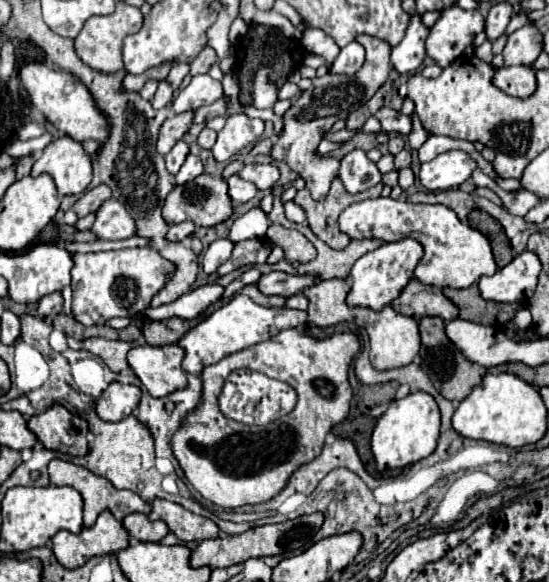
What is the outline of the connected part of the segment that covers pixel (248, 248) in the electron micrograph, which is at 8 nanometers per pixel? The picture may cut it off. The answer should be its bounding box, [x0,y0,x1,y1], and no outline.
[218,240,270,276]

